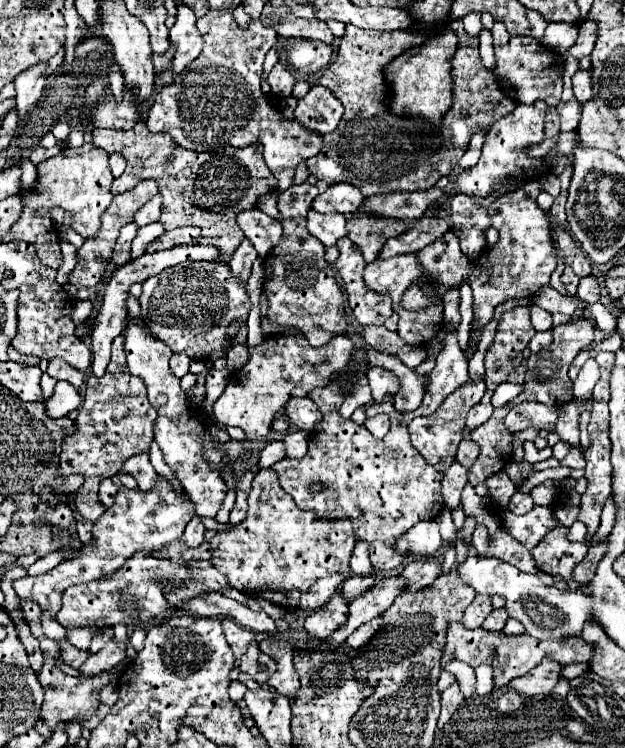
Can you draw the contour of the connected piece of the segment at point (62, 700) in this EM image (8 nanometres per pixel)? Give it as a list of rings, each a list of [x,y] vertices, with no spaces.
[[[22,600],[22,610],[24,610],[24,616],[26,616],[26,620],[28,620],[28,626],[30,626],[32,634],[38,638],[40,648],[42,648],[42,652],[44,652],[44,666],[42,666],[42,670],[38,672],[38,680],[40,680],[40,684],[42,684],[42,688],[44,688],[42,718],[48,722],[50,730],[52,730],[52,724],[58,724],[58,722],[78,722],[78,724],[84,724],[84,722],[98,710],[98,706],[100,706],[100,692],[102,692],[104,686],[110,684],[112,676],[116,676],[116,674],[112,674],[112,672],[100,672],[100,674],[96,674],[94,678],[84,678],[84,680],[64,674],[64,672],[56,666],[56,658],[60,656],[58,644],[56,644],[54,640],[46,638],[46,636],[40,632],[40,630],[42,630],[42,628],[40,628],[40,614],[42,614],[40,606],[36,606],[36,602],[32,602],[32,600]]]

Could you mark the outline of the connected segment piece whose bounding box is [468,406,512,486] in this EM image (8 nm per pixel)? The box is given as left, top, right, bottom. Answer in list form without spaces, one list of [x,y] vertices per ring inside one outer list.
[[[506,406],[496,408],[492,418],[476,428],[478,432],[476,444],[480,446],[480,456],[476,458],[474,466],[468,470],[468,482],[472,486],[482,484],[488,476],[500,472],[506,466],[512,448],[510,448],[510,432],[504,430],[502,418],[508,414],[508,410],[510,408]]]

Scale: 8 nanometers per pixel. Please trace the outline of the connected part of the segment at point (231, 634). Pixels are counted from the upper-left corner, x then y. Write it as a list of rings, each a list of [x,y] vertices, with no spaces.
[[[224,618],[222,624],[224,624],[224,636],[226,636],[226,640],[234,652],[234,658],[240,658],[246,652],[248,644],[254,640],[254,632],[238,626],[230,618]]]

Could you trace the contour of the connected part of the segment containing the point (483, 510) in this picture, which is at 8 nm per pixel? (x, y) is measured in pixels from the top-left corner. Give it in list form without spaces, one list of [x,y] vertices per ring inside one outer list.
[[[466,484],[462,490],[462,508],[466,516],[472,516],[478,524],[484,524],[488,528],[490,538],[500,528],[500,520],[488,512],[488,508],[482,504],[482,496],[478,496],[470,484]]]

